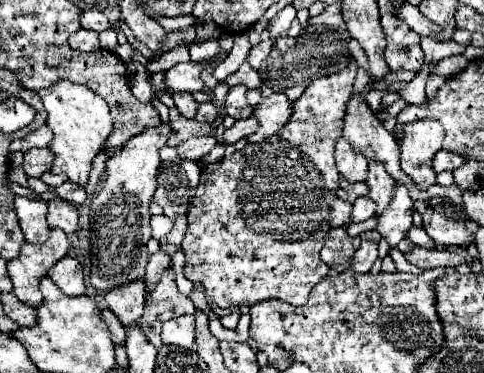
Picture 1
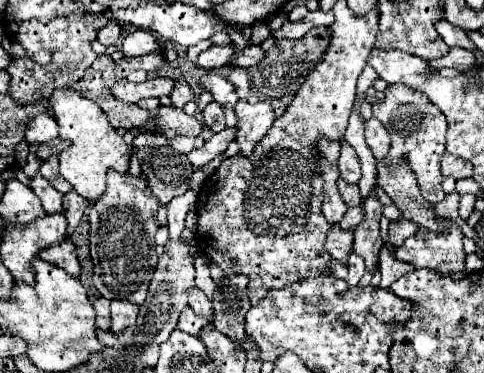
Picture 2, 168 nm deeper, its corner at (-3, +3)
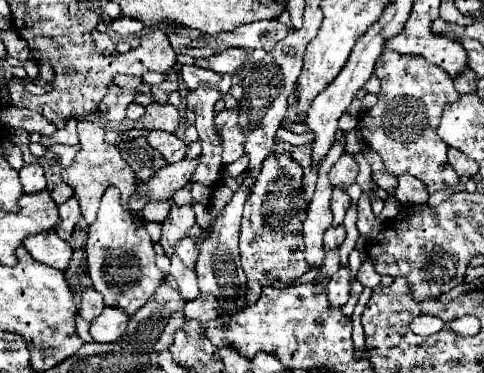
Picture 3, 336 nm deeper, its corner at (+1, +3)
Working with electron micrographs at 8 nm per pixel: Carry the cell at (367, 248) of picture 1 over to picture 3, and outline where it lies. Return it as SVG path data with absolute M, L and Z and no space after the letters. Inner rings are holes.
M340 267L338 273L330 279L330 283L326 285L326 295L330 301L332 309L342 309L350 297L350 279L348 279L350 269Z

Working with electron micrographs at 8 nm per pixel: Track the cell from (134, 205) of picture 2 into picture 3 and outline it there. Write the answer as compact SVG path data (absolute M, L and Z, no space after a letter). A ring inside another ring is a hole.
M108 187L102 197L96 221L90 225L86 243L86 261L92 287L102 293L106 307L118 307L132 317L160 287L166 273L154 263L154 247L146 229L132 221L130 211L122 207L116 187Z

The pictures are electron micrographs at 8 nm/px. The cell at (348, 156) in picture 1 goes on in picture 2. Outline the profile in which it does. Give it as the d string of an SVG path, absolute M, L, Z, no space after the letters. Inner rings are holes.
M342 141L342 149L340 149L340 159L338 159L338 169L340 175L346 183L358 183L360 181L360 163L358 163L358 155L356 151Z

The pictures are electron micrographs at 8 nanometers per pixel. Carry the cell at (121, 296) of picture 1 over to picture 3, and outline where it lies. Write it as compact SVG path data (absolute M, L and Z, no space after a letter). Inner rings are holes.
M104 307L98 319L92 321L90 335L96 343L114 343L120 339L120 335L126 333L126 327L128 327L128 315L124 315L124 311Z

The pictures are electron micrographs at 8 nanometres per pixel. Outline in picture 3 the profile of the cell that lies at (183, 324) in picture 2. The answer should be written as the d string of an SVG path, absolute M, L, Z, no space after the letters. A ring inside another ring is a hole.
M200 293L196 299L188 301L184 307L184 317L186 321L196 319L196 321L210 321L218 317L218 311L222 311L222 305L212 293Z

